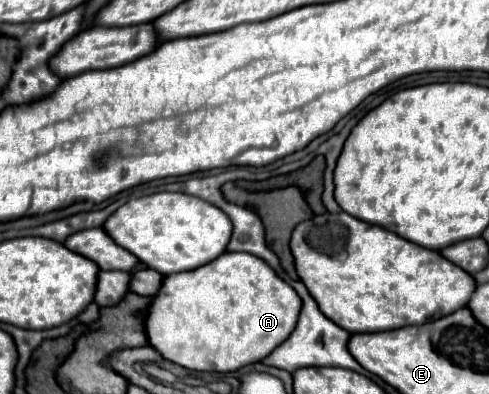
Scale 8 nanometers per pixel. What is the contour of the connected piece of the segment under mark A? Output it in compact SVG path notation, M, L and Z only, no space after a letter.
M222 253L214 261L174 275L166 275L162 289L154 295L144 329L148 343L168 361L190 371L238 371L244 365L262 361L270 355L294 329L300 315L300 297L284 283L262 259L250 253Z

